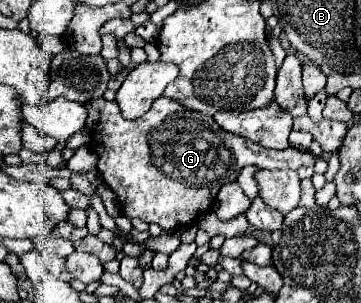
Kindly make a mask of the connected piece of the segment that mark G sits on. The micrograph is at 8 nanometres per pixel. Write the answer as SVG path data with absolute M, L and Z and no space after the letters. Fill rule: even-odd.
M161 96L157 98L151 108L137 120L127 120L121 114L121 108L113 102L107 102L103 98L93 100L93 106L101 110L101 118L97 124L97 142L93 142L93 150L99 156L97 170L105 178L105 184L113 190L123 214L133 220L141 218L145 222L155 222L163 230L177 230L179 226L189 226L193 220L207 210L211 210L213 200L221 188L221 184L231 182L237 178L243 166L257 164L261 168L291 168L297 170L301 166L315 166L317 156L311 152L301 152L297 148L287 150L269 150L261 148L259 144L253 144L251 140L245 140L241 136L235 136L231 132L225 132L211 116L193 112L183 108L181 104ZM147 160L147 168L139 162Z

